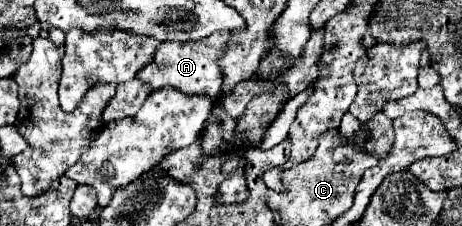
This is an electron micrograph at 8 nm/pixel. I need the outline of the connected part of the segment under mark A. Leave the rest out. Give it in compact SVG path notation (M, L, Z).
M229 32L213 34L209 38L197 40L197 42L161 42L157 48L153 60L137 72L135 78L141 82L149 84L151 88L161 88L161 86L171 86L179 88L183 94L195 96L211 96L215 98L221 92L221 70L217 66L217 58L221 56L221 50L225 48L225 42L229 40Z

